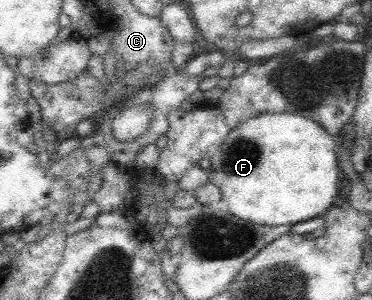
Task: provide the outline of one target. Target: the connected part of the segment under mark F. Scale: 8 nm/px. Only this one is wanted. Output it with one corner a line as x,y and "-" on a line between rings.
265,112
246,119
228,133
228,136
222,141
220,150
211,157
208,170
209,180
221,190
222,206
237,218
255,221
261,225
295,225
299,221
307,221
318,216
327,217
328,212
333,207
333,201
338,196
339,182
343,179
341,170
337,166
339,165
338,152
335,149
337,149
337,143
335,143
334,135
329,135
329,132
325,131
321,124
311,121
311,119
305,119
305,116
293,115
293,113
289,115
289,113
270,114

